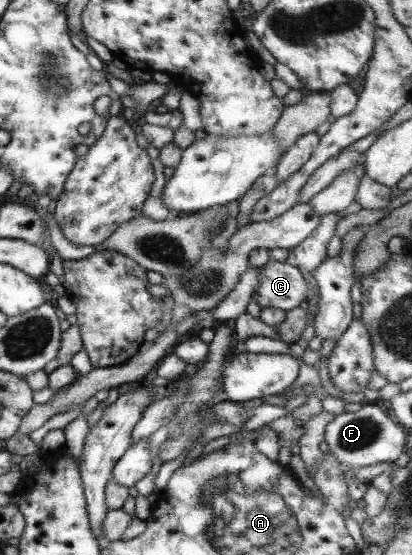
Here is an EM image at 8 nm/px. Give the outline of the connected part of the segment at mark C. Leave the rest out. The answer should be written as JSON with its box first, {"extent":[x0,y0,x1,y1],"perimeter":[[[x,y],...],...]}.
{"extent":[250,260,305,310],"perimeter":[[[270,260],[256,269],[258,283],[250,294],[250,300],[255,302],[260,310],[291,310],[305,299],[305,280],[295,266]]]}

